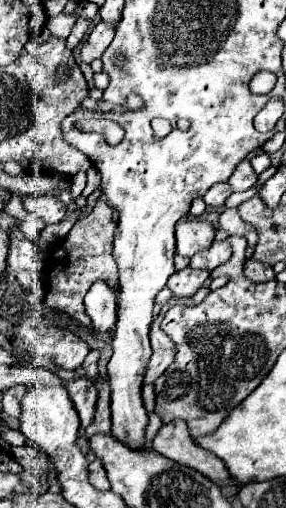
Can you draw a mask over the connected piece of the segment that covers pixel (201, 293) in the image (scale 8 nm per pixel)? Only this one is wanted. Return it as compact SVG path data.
M202 286L194 296L190 296L190 298L176 298L176 296L172 296L170 300L168 300L168 304L170 306L174 306L174 304L186 304L186 306L196 306L196 304L200 304L204 298L206 298L206 294L208 294L208 288L206 286Z

